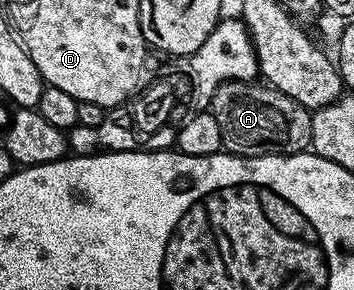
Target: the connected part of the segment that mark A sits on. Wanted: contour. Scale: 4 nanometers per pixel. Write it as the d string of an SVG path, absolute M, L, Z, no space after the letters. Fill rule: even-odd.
M258 81L222 83L214 90L208 111L216 117L216 125L220 125L222 151L228 155L238 155L242 159L295 155L307 150L312 141L312 113L309 109L275 87Z

